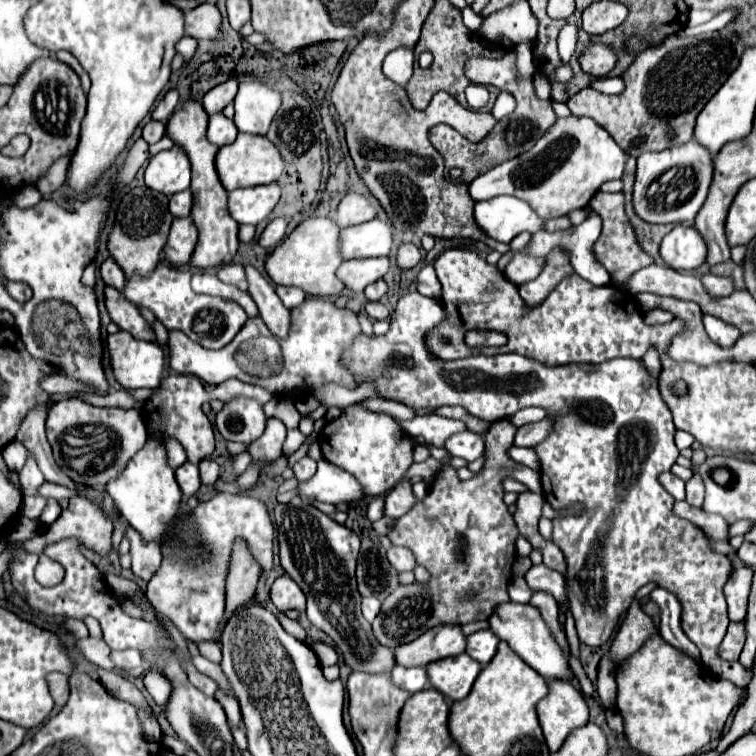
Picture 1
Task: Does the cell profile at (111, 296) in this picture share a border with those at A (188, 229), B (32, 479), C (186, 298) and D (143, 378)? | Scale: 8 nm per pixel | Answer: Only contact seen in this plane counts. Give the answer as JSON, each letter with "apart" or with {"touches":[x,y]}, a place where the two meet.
{"A":"apart","B":"apart","C":{"touches":[129,299]},"D":{"touches":[137,337]}}

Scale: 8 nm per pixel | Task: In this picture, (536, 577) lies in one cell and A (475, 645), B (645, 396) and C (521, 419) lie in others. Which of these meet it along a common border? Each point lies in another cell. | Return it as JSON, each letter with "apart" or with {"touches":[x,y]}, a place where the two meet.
{"A":"apart","B":{"touches":[565,586]},"C":"apart"}

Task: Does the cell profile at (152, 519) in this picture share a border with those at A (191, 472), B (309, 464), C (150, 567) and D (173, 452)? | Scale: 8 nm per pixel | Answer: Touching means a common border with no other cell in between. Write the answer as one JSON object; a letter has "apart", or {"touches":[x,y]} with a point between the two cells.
{"A":{"touches":[178,484]},"B":"apart","C":{"touches":[144,537]},"D":{"touches":[167,456]}}

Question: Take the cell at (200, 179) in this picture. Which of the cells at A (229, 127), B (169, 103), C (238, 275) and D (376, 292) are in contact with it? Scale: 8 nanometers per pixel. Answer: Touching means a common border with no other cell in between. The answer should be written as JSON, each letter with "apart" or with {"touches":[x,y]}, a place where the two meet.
{"A":{"touches":[207,137]},"B":{"touches":[172,114]},"C":{"touches":[224,264]},"D":"apart"}

